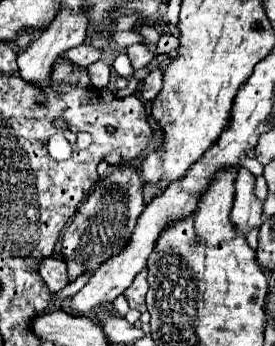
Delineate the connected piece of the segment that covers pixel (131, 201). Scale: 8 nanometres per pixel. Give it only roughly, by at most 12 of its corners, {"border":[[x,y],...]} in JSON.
{"border":[[121,165],[63,233],[69,281],[129,243],[143,181]]}

